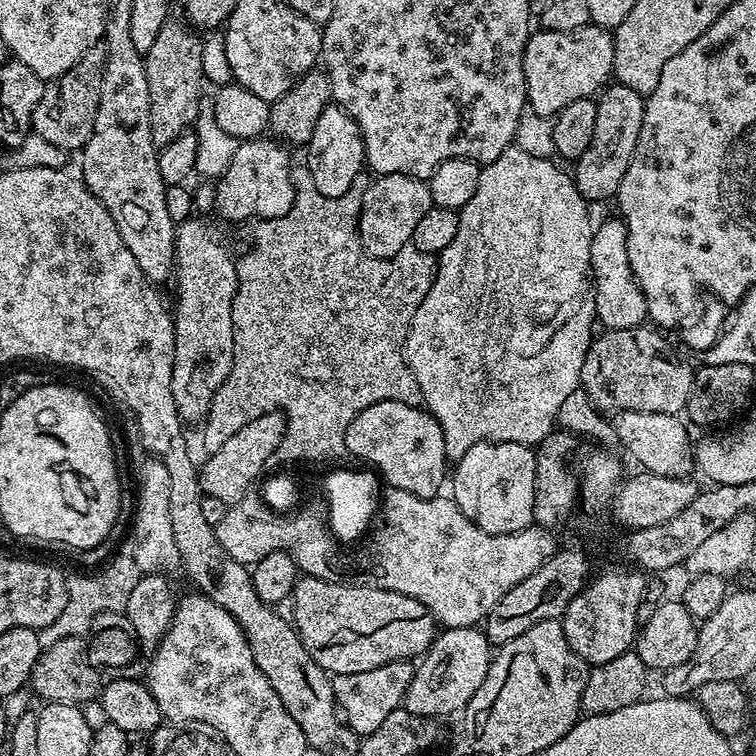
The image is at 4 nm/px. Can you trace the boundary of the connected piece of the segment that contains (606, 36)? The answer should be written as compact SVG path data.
M591 22L569 32L533 31L524 51L527 107L540 116L555 118L570 102L595 97L613 79L612 38L609 29Z

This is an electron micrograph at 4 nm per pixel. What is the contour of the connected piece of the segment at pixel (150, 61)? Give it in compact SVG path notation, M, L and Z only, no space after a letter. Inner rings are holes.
M172 18L162 26L162 30L158 30L154 46L150 46L144 57L146 86L150 86L150 130L157 146L174 142L174 138L195 125L202 99L200 91L206 88L202 70L203 49L201 33L195 27L184 22L179 24L176 18Z

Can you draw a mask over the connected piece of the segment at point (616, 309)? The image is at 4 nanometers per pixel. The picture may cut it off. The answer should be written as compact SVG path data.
M623 219L608 220L595 229L590 242L591 277L596 294L596 318L605 329L639 328L648 320L648 307L642 290L630 270Z

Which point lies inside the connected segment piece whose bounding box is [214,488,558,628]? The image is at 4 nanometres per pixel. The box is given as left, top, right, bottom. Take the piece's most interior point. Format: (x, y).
(426, 548)

